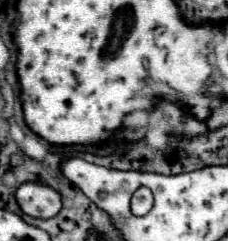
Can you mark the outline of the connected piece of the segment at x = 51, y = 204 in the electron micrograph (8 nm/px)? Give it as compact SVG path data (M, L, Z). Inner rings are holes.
M34 183L34 209L22 209L22 211L30 217L50 219L60 211L60 195L44 183Z

